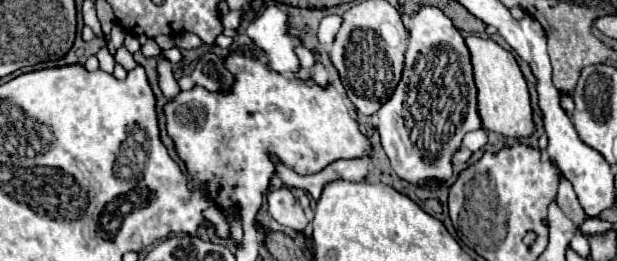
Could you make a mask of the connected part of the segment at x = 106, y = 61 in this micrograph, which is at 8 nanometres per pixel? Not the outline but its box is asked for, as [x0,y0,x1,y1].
[96,48,114,74]

